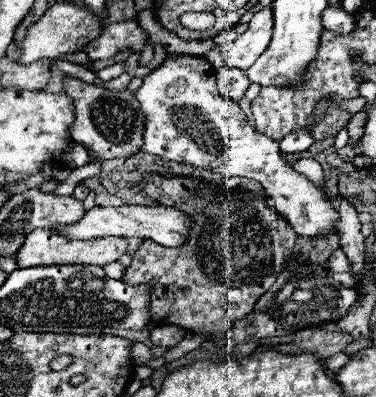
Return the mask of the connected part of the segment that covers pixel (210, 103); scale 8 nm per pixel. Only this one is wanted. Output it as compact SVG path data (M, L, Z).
M167 56L143 78L135 98L145 116L143 152L215 170L225 176L247 176L257 180L273 200L275 210L285 216L301 236L315 238L317 234L335 230L337 212L327 196L281 158L275 140L249 126L237 102L219 96L215 68L211 68L203 56Z

